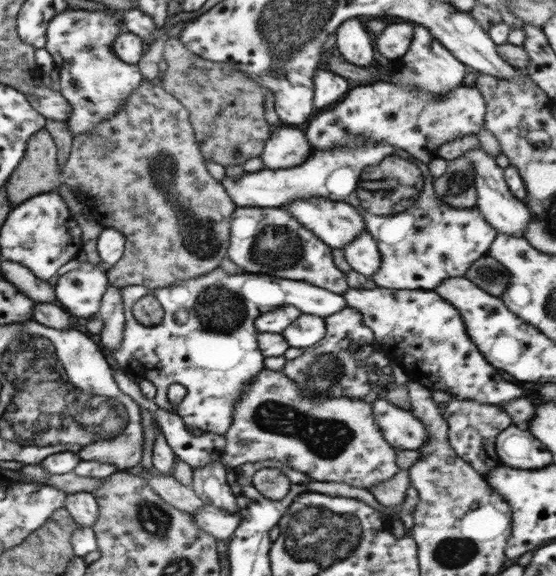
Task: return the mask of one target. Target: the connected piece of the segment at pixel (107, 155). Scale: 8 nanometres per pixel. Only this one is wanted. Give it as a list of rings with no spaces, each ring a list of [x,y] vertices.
[[[144,79],[122,105],[120,111],[114,117],[107,120],[100,120],[88,133],[78,134],[73,137],[72,147],[68,160],[61,170],[64,183],[76,194],[79,201],[91,209],[91,215],[96,222],[104,228],[117,229],[125,237],[125,251],[123,256],[107,272],[110,286],[119,288],[127,285],[143,285],[149,291],[163,288],[178,282],[189,280],[195,277],[205,276],[220,265],[223,257],[227,257],[227,250],[230,243],[230,222],[232,221],[235,207],[237,206],[228,195],[225,187],[211,176],[207,170],[205,159],[199,149],[195,130],[191,126],[188,109],[168,93],[162,85],[154,85]]]

